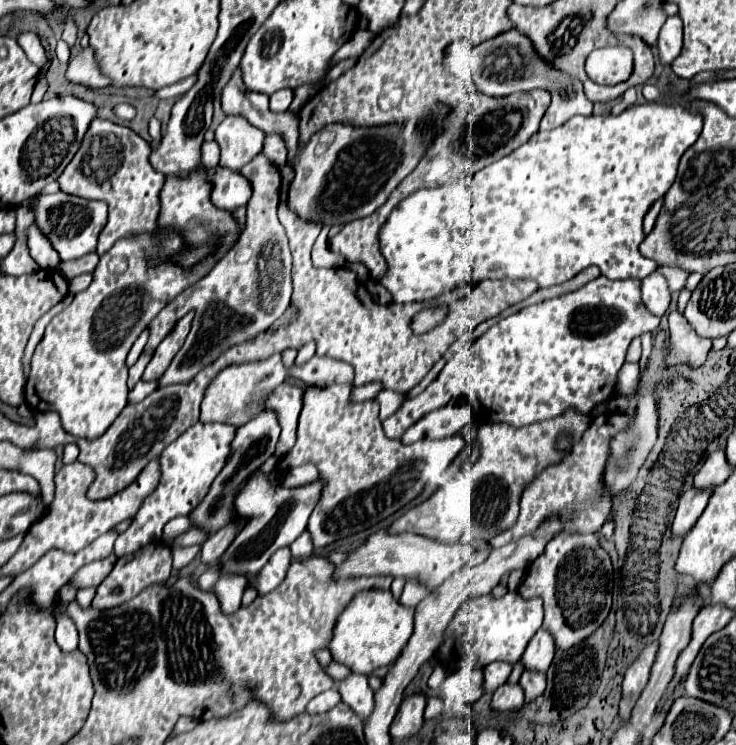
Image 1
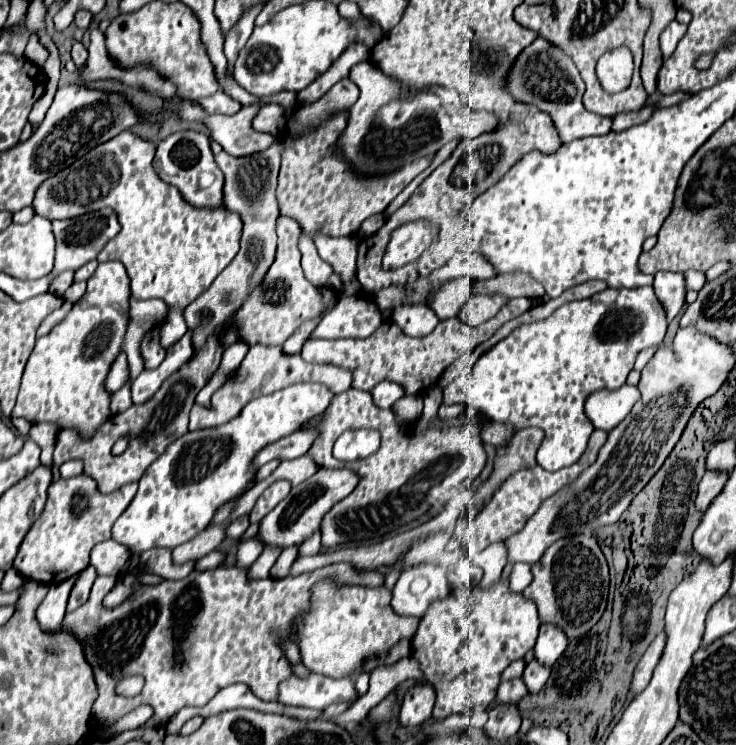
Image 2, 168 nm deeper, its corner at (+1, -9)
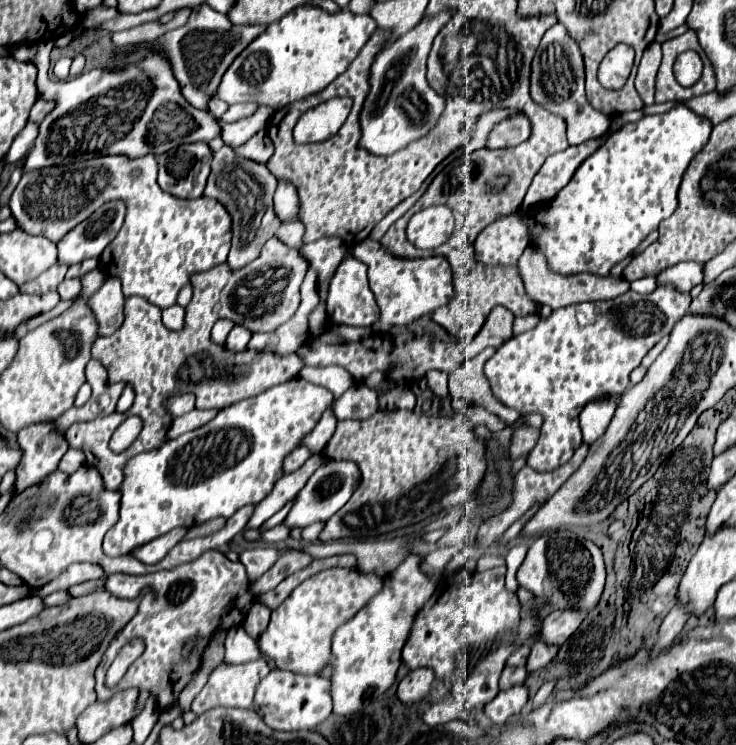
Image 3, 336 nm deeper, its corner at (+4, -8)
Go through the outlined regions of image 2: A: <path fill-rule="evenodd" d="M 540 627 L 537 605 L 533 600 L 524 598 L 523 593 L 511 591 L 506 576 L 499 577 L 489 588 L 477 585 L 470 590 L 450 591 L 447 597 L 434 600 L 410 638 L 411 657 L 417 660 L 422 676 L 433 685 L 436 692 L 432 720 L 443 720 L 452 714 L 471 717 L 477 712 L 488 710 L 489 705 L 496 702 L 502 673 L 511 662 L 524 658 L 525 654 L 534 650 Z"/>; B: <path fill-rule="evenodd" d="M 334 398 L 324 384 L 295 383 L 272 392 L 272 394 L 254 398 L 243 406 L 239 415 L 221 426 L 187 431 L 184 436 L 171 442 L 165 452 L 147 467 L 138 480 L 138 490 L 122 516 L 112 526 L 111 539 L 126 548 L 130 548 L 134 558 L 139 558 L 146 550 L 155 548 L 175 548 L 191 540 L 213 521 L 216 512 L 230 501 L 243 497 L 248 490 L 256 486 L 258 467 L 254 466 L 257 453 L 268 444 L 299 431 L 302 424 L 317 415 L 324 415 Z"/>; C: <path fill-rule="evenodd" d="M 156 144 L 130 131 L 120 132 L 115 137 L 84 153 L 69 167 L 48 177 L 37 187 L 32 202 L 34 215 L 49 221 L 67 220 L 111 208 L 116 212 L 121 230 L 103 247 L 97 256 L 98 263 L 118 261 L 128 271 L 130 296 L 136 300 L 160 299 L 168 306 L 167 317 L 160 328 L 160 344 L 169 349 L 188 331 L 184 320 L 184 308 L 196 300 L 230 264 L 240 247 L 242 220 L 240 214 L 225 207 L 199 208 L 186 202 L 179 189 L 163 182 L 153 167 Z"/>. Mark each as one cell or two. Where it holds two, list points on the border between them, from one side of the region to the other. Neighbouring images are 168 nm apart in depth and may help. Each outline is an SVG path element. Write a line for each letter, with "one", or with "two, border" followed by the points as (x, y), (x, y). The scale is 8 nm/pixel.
A: one
B: one
C: one

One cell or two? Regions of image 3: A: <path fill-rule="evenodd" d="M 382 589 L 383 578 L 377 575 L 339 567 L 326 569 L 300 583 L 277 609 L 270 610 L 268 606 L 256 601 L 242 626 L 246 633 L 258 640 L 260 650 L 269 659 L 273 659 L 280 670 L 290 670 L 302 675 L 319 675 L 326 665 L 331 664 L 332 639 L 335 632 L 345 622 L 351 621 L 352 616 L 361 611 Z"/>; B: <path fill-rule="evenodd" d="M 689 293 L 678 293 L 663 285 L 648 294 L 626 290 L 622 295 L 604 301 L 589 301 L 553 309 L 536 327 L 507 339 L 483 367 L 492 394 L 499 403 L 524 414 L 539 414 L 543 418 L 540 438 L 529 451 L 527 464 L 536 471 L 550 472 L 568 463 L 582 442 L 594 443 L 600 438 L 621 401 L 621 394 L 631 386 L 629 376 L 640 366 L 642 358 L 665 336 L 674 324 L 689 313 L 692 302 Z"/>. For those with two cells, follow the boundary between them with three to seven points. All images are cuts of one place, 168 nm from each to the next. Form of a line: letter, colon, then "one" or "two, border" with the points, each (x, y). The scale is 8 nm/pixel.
A: two, border (272, 610), (266, 628), (257, 639)
B: two, border (620, 396), (597, 396), (592, 398), (581, 409), (578, 415), (578, 423), (583, 441)

